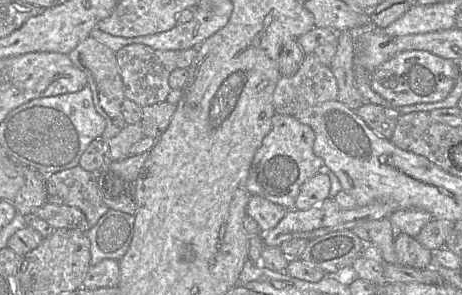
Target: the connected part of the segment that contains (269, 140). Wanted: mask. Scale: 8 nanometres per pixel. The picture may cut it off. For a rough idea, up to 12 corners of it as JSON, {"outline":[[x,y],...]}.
{"outline":[[275,113],[246,181],[294,208],[323,160],[312,128]]}

